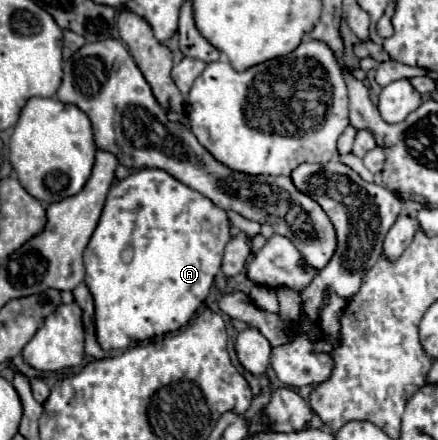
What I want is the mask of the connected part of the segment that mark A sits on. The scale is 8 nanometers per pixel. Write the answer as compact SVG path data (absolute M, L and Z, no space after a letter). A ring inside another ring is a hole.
M141 168L133 174L129 174L127 178L123 178L119 184L115 184L109 194L107 194L107 202L103 206L103 212L101 212L101 218L99 218L99 224L83 252L83 262L85 262L85 270L87 270L87 276L85 276L85 284L87 288L91 290L91 296L95 300L95 330L97 330L97 342L103 350L127 350L131 344L135 342L141 342L141 340L147 340L147 338L153 338L153 336L161 336L161 334L167 334L167 332L177 332L181 326L185 326L191 316L195 314L195 310L203 304L203 300L207 298L211 286L213 286L213 280L217 276L217 272L221 270L221 258L223 258L223 248L225 244L231 240L231 232L229 232L229 220L227 220L227 214L215 206L209 198L205 198L203 194L191 190L189 186L181 184L179 180L175 180L171 174L167 174L165 170L159 170L159 168ZM131 246L133 248L133 256L129 262L123 262L121 254L123 250Z

